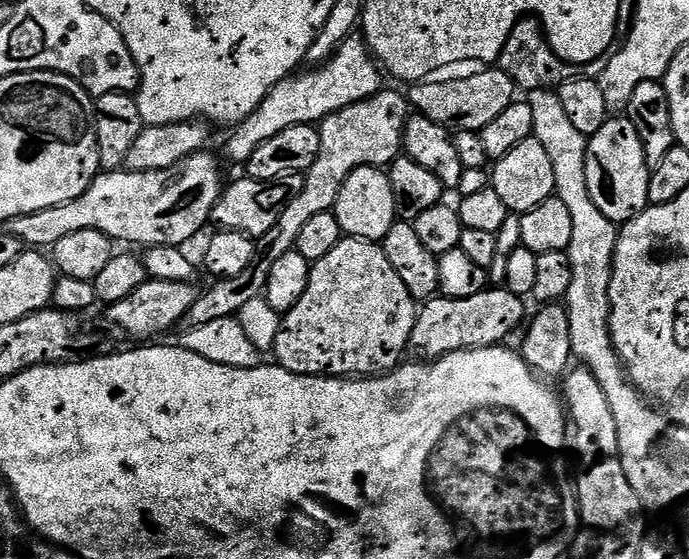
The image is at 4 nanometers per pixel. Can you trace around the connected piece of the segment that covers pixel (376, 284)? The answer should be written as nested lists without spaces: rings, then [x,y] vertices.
[[[342,238],[326,258],[312,264],[306,294],[298,298],[298,306],[283,313],[275,363],[303,376],[383,376],[405,359],[417,311],[418,302],[377,241]]]

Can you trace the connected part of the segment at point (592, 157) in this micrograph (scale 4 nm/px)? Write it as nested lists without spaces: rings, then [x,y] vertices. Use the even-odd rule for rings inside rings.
[[[609,118],[598,134],[588,137],[586,186],[590,190],[590,198],[594,198],[594,206],[598,206],[606,218],[627,222],[649,207],[649,171],[642,138],[638,138],[634,122],[626,118]]]

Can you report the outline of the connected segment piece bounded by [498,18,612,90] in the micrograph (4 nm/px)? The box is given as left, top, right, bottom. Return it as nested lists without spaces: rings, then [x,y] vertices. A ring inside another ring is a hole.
[[[525,18],[516,23],[514,30],[510,30],[510,38],[502,50],[498,67],[514,81],[517,89],[546,88],[556,90],[566,80],[599,79],[602,71],[610,66],[611,56],[611,53],[608,53],[595,59],[594,62],[586,64],[566,63],[562,58],[558,58],[558,54],[554,54],[554,50],[544,36],[544,28],[540,25],[540,21],[535,18]]]

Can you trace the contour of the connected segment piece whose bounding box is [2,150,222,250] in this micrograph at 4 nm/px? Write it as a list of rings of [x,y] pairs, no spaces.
[[[201,150],[182,158],[182,162],[174,162],[166,170],[101,171],[78,198],[62,202],[62,206],[50,206],[50,210],[15,216],[3,221],[2,228],[32,250],[51,249],[66,234],[78,230],[98,230],[113,241],[125,240],[128,244],[184,246],[203,230],[204,223],[211,221],[221,191],[220,160],[208,150]]]

